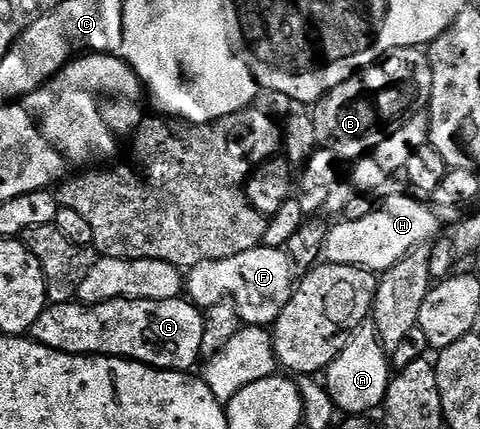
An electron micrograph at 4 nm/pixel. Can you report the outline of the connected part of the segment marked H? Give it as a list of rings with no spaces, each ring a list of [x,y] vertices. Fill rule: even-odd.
[[[403,193],[385,198],[370,213],[362,216],[362,220],[337,221],[337,226],[333,225],[325,238],[323,261],[334,266],[357,266],[362,270],[383,272],[389,270],[394,264],[398,264],[398,260],[402,260],[402,256],[406,256],[412,250],[417,250],[420,246],[431,243],[441,233],[439,231],[439,216],[441,217],[441,215],[427,201],[416,196],[408,197],[407,193]]]

